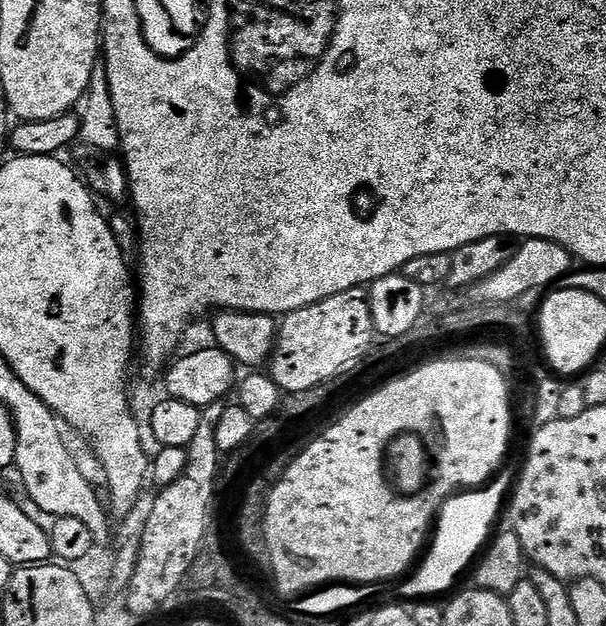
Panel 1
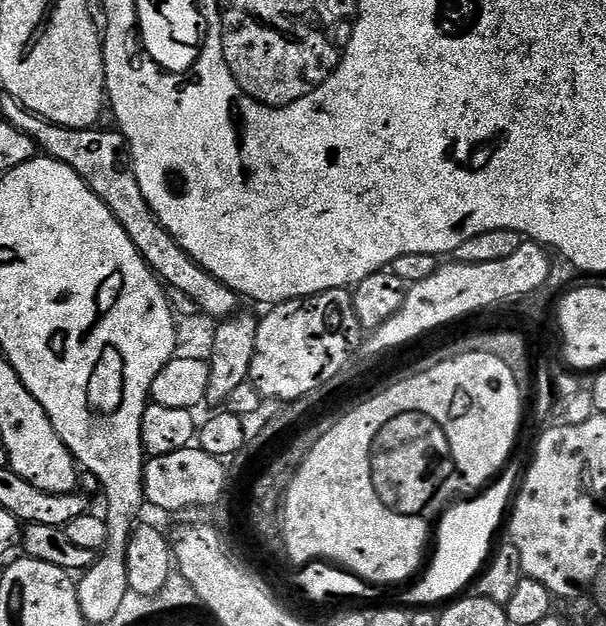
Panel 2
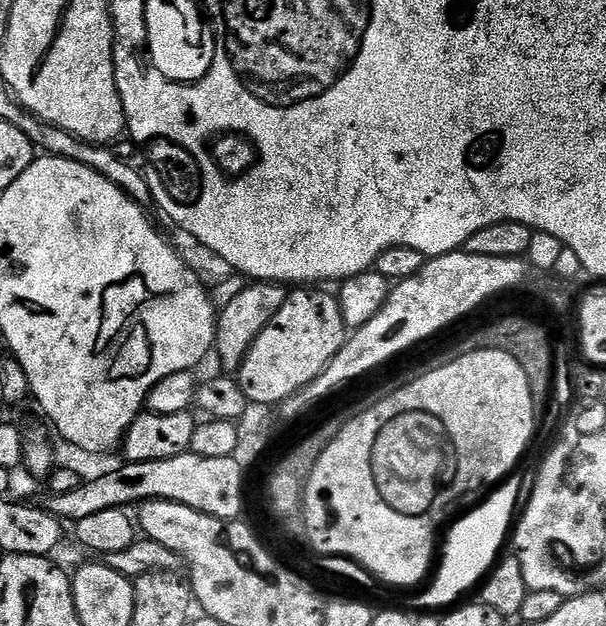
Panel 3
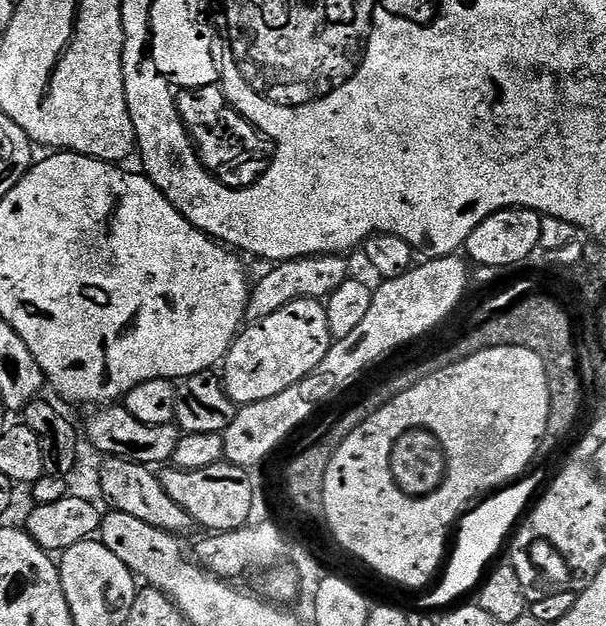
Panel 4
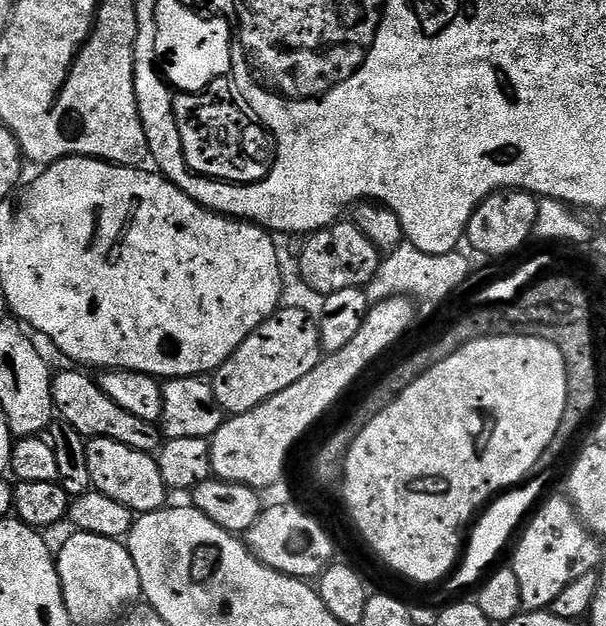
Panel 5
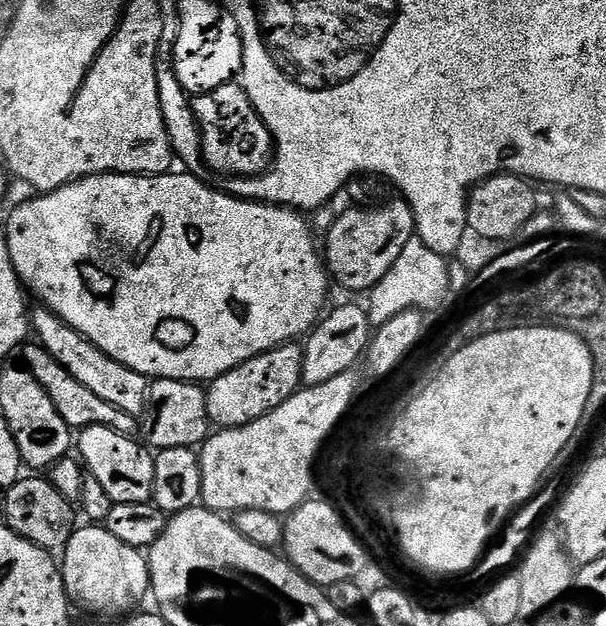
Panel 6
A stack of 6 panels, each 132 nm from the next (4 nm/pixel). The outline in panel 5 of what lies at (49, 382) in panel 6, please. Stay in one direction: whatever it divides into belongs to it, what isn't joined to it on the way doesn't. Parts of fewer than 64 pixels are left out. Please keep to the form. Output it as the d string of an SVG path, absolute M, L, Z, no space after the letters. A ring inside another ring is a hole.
M57 371L52 378L52 407L63 423L74 426L74 430L78 430L78 434L85 438L110 438L114 442L122 442L122 446L130 446L130 450L159 453L162 433L157 425L142 422L142 418L122 410L118 402L110 402L110 398L106 398L106 394L100 389L99 383L93 377L91 380L87 376L87 371L72 371L76 372Z

